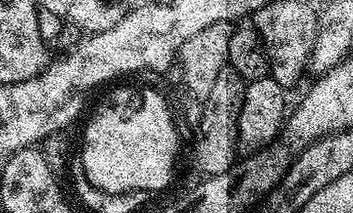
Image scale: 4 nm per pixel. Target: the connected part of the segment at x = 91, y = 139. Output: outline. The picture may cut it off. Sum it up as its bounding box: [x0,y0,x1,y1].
[78,88,180,194]

